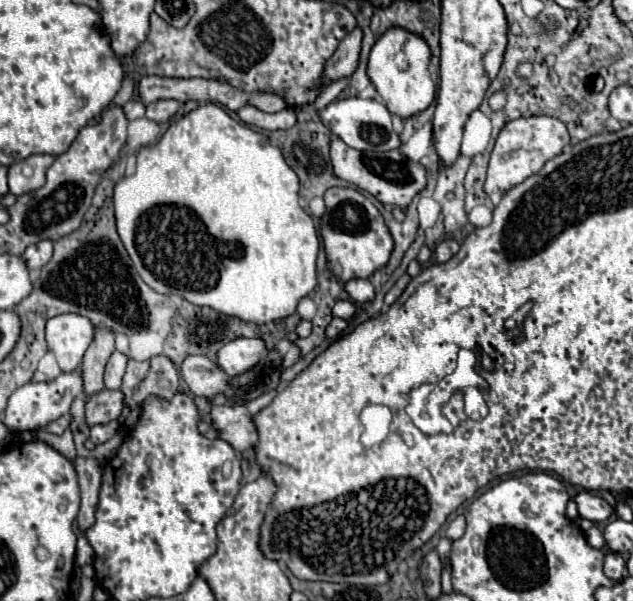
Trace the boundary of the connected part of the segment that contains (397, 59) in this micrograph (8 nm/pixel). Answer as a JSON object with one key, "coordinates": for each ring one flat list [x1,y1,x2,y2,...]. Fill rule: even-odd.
{"coordinates":[[390,28,374,44,374,50,370,52,370,58,368,58,368,78,374,84,380,98,384,100,386,108,398,118,406,120,426,110,432,104,436,88,430,78,428,64,430,64,428,44,420,36,410,34,402,28]]}

